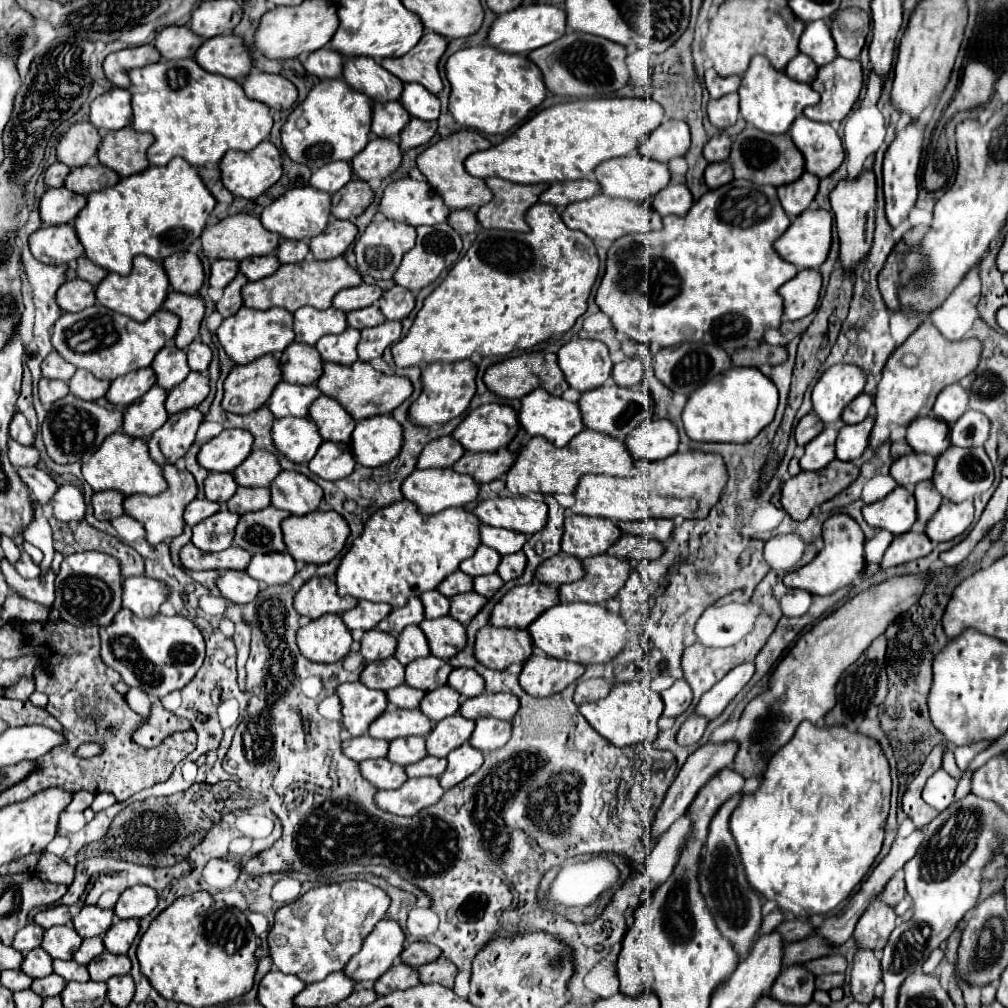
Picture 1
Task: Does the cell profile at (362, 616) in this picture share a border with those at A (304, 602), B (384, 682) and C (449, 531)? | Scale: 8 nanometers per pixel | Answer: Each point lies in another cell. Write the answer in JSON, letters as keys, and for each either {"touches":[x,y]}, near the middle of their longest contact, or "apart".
{"A":{"touches":[350,608]},"B":"apart","C":{"touches":[377,601]}}

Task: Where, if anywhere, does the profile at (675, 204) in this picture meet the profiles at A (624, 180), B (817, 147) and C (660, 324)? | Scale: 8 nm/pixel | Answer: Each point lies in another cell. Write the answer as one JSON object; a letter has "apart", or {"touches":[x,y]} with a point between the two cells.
{"A":{"touches":[657,192]},"B":"apart","C":{"touches":[678,214]}}

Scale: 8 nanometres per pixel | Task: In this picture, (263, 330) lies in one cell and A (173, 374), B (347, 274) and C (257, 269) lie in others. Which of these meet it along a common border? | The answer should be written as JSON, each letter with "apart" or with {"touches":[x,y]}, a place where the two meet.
{"A":"apart","B":{"touches":[268,308]},"C":"apart"}

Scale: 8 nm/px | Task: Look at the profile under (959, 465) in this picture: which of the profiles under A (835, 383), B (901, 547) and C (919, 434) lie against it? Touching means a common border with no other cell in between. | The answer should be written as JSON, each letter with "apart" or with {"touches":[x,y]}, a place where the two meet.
{"A":"apart","B":"apart","C":{"touches":[943,452]}}

